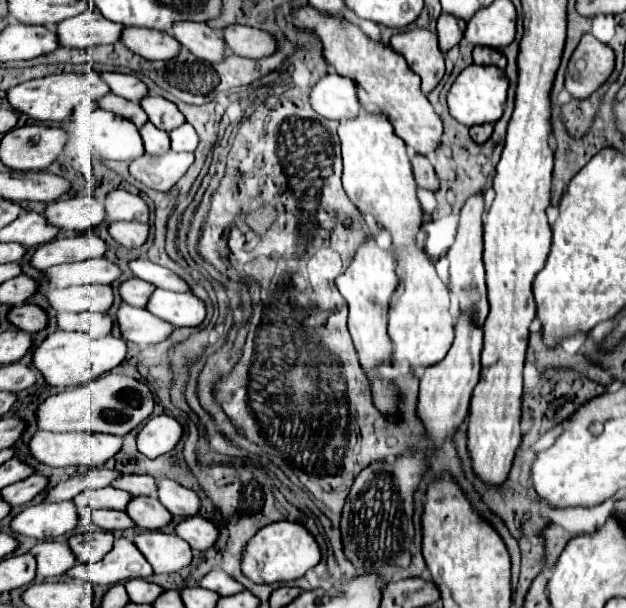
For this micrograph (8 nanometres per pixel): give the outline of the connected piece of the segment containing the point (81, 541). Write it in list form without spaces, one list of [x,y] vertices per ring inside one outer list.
[[[85,532],[85,534],[73,534],[69,536],[69,546],[77,560],[85,564],[99,562],[113,546],[113,534],[111,532]]]

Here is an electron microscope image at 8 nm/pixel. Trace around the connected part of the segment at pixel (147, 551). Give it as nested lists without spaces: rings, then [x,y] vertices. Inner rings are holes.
[[[143,530],[133,536],[133,544],[153,566],[155,574],[171,574],[185,568],[191,562],[191,548],[175,534],[159,530]]]

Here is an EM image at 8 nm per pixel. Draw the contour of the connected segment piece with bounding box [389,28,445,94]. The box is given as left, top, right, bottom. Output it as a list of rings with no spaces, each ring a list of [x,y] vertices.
[[[413,28],[391,36],[391,48],[399,52],[409,68],[421,76],[421,90],[431,92],[445,74],[443,52],[437,44],[437,34],[427,28]]]

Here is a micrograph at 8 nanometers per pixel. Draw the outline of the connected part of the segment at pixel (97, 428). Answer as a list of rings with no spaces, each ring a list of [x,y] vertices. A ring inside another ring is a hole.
[[[107,372],[85,386],[69,388],[39,402],[35,410],[35,424],[39,430],[51,432],[103,432],[125,436],[141,420],[151,416],[153,406],[155,398],[145,382]]]

